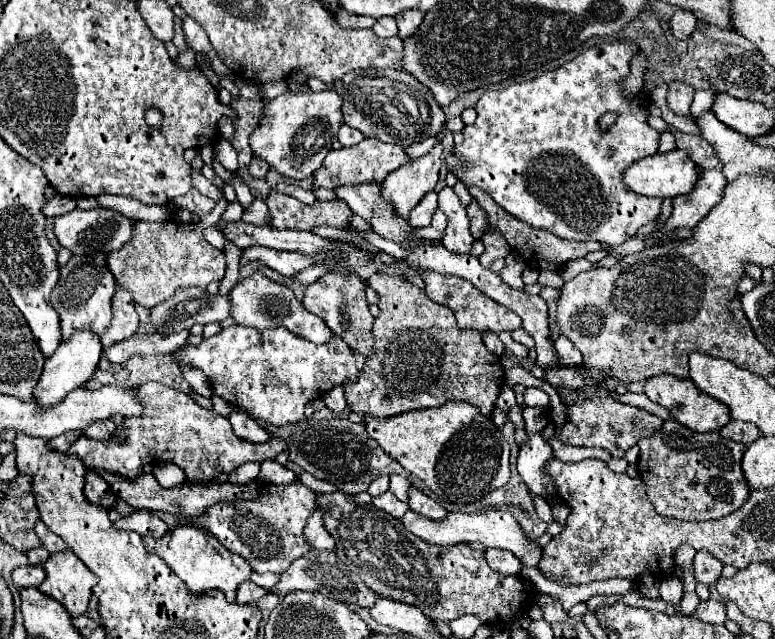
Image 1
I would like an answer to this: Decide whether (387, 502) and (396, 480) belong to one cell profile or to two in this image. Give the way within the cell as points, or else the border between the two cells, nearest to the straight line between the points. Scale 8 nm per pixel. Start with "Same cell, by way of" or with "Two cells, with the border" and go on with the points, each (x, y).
Two cells, with the border (389, 491), (391, 491), (399, 500), (402, 500), (404, 503), (408, 503)

